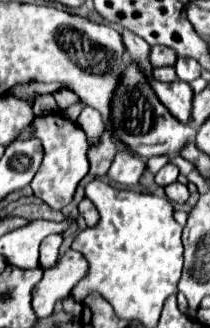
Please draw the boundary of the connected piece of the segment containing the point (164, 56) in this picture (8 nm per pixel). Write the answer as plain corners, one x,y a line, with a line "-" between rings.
153,46
151,48
151,64
153,64
153,68
157,68
157,66
173,66
175,60
177,60
177,54
171,48
167,48
167,46

